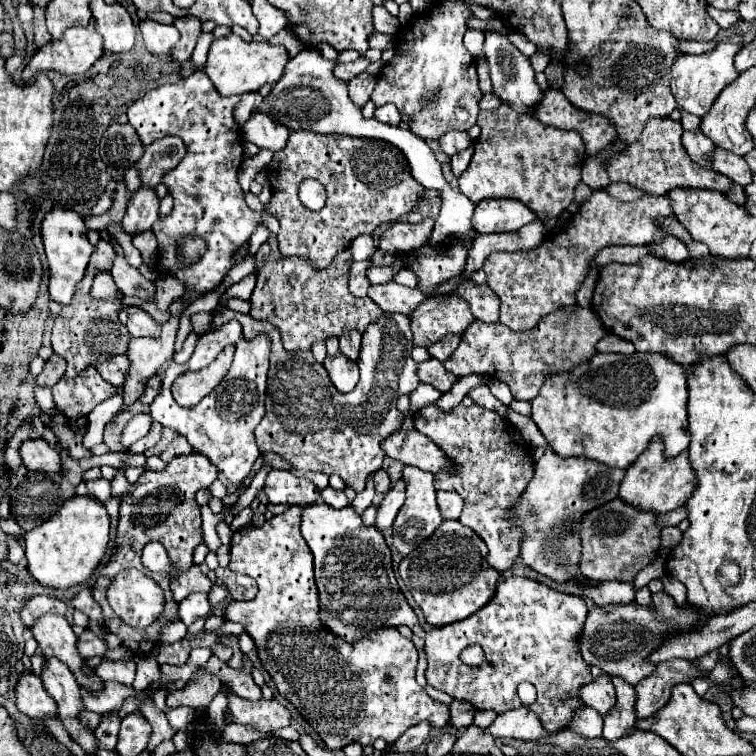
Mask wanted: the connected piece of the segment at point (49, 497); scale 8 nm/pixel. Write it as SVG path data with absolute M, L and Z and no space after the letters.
M62 456L60 472L54 472L54 474L24 472L22 478L18 480L16 488L12 486L12 492L10 492L10 516L26 532L30 528L42 524L44 520L48 520L50 516L54 516L58 512L58 508L64 504L64 500L74 496L74 488L82 480L82 472L88 470L90 466L98 466L98 464L108 464L108 460L104 456L100 456L100 458L80 458L80 460L74 460L70 456Z

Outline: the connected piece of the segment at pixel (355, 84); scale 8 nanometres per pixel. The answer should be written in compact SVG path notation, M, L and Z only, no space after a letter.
M362 72L360 76L352 78L352 82L348 82L350 100L356 106L364 106L370 100L370 96L372 96L374 86L376 86L376 76L374 74L368 74L368 72Z

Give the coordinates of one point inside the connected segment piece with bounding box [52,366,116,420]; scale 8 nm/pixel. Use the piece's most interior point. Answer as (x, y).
(76, 398)

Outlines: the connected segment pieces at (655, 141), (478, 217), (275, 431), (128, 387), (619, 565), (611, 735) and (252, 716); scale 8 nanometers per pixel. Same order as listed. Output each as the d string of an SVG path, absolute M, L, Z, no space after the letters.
M670 118L648 120L640 140L630 144L618 156L612 156L612 160L608 164L610 180L632 184L654 196L662 196L662 194L670 192L672 188L712 188L712 190L720 190L720 192L732 190L730 178L726 178L724 174L718 174L714 170L702 168L686 154L682 142L680 142L682 132L684 132L684 128L678 120L670 120Z
M488 198L484 202L476 204L474 210L474 230L476 232L514 232L530 222L534 222L538 216L524 208L518 200L496 200Z
M224 304L220 312L212 316L212 328L216 330L228 320L238 320L246 332L254 334L268 334L272 340L272 352L270 352L270 372L268 372L268 388L266 388L266 414L262 422L256 428L256 444L260 452L278 452L282 458L290 460L294 468L298 470L316 470L324 472L328 476L338 474L350 488L356 492L362 492L366 488L366 480L370 474L382 468L384 462L384 450L382 450L382 440L390 436L394 430L402 426L404 416L396 410L396 400L402 394L408 394L410 390L416 390L420 380L416 378L416 362L410 356L410 350L414 346L412 342L412 330L410 330L410 318L400 316L398 312L384 312L384 316L366 328L362 334L362 350L360 350L360 382L358 386L348 392L340 394L336 392L326 368L314 360L312 352L288 352L282 346L280 332L278 328L272 328L266 320L252 320L250 314L238 314L228 310Z
M174 300L170 304L172 318L162 324L162 334L158 338L136 338L130 340L126 356L130 360L128 376L124 380L124 406L120 412L124 412L128 406L140 400L144 394L146 382L160 370L162 364L172 360L174 354L174 340L178 332L178 316L182 314L182 300Z
M618 498L588 512L582 520L582 562L580 570L584 576L594 580L620 580L630 582L634 576L652 564L660 548L660 526L652 512L640 512L632 506L618 504Z
M612 676L612 684L616 688L616 706L610 710L610 714L604 716L604 732L602 736L606 740L618 740L620 736L636 732L636 690L626 680L620 680L618 676Z
M236 694L228 696L228 714L232 722L250 724L258 730L270 732L276 728L284 728L290 724L290 712L276 700L260 700L250 702Z

